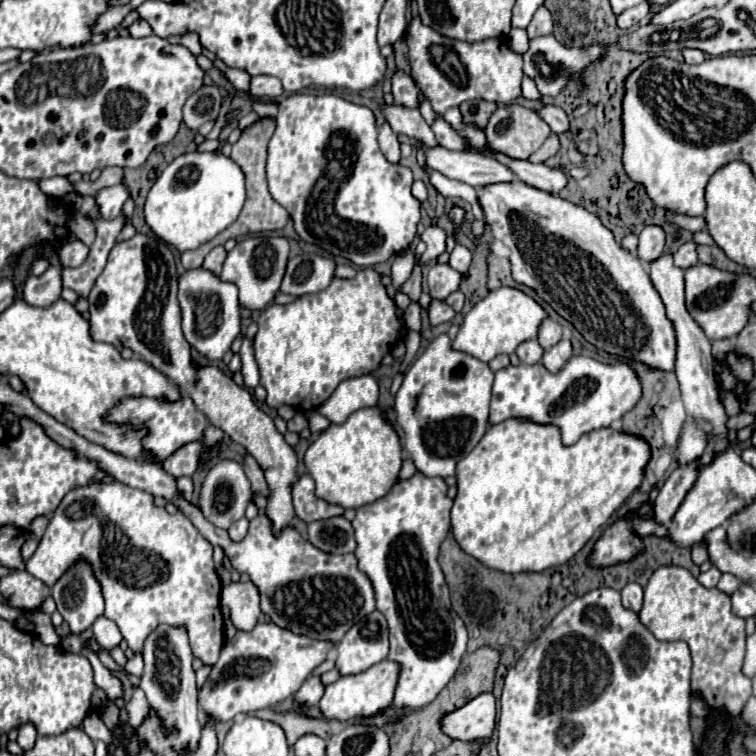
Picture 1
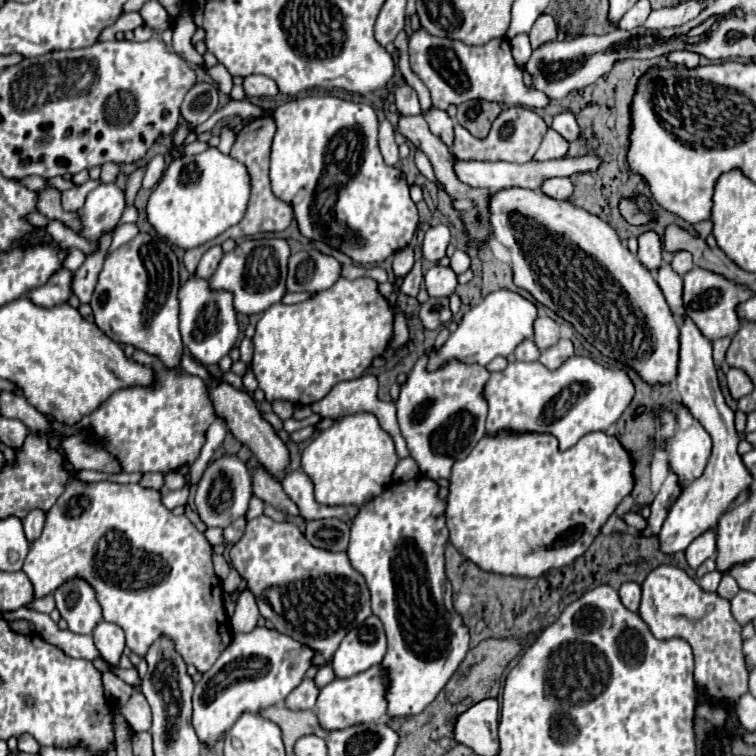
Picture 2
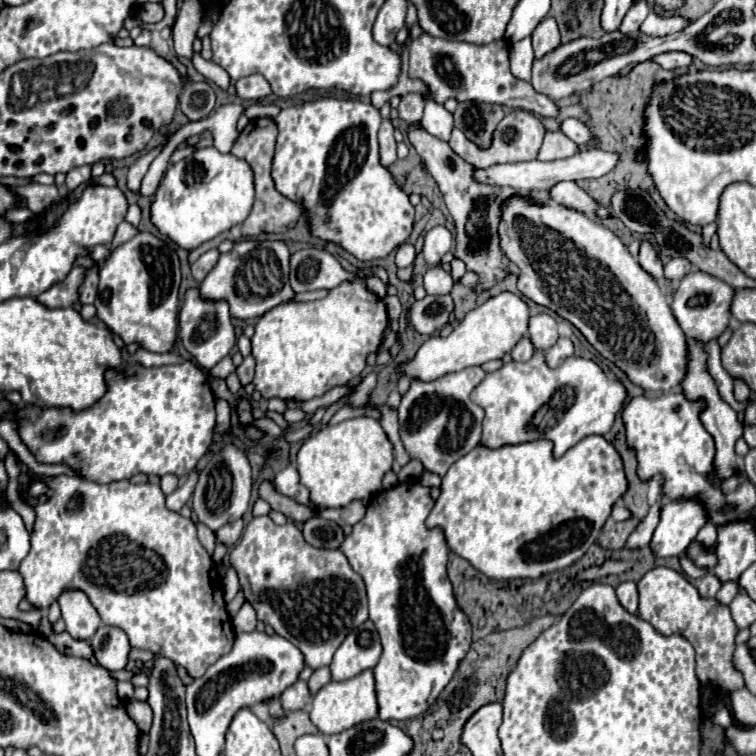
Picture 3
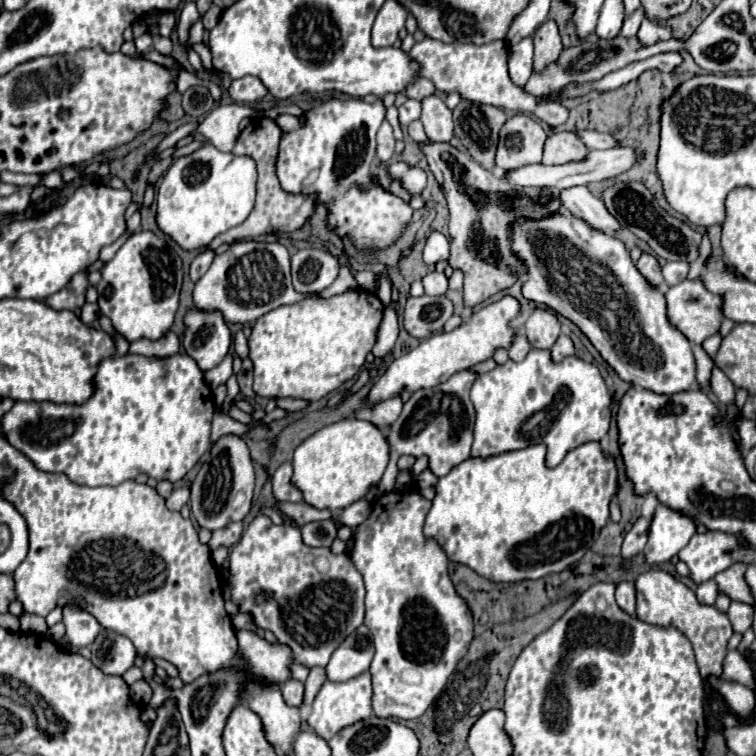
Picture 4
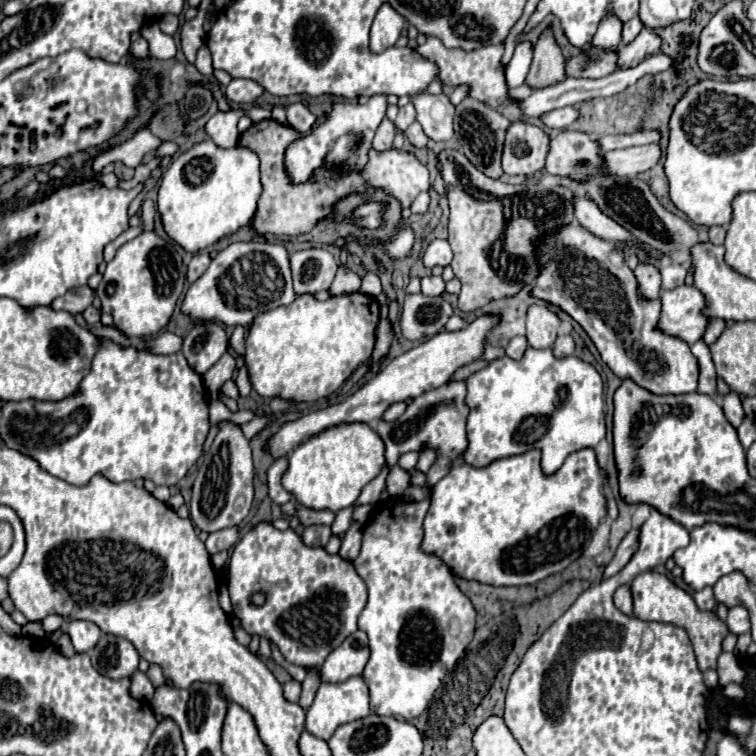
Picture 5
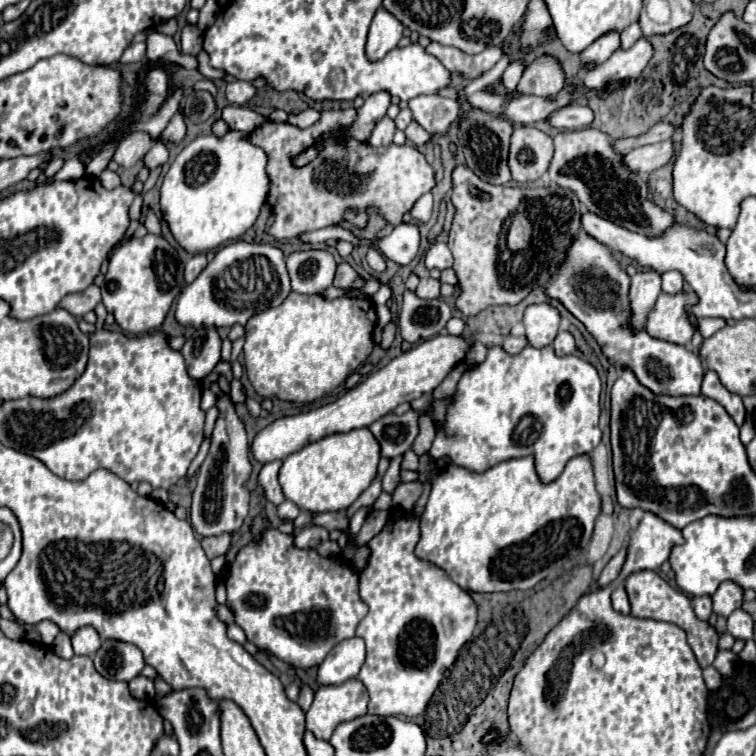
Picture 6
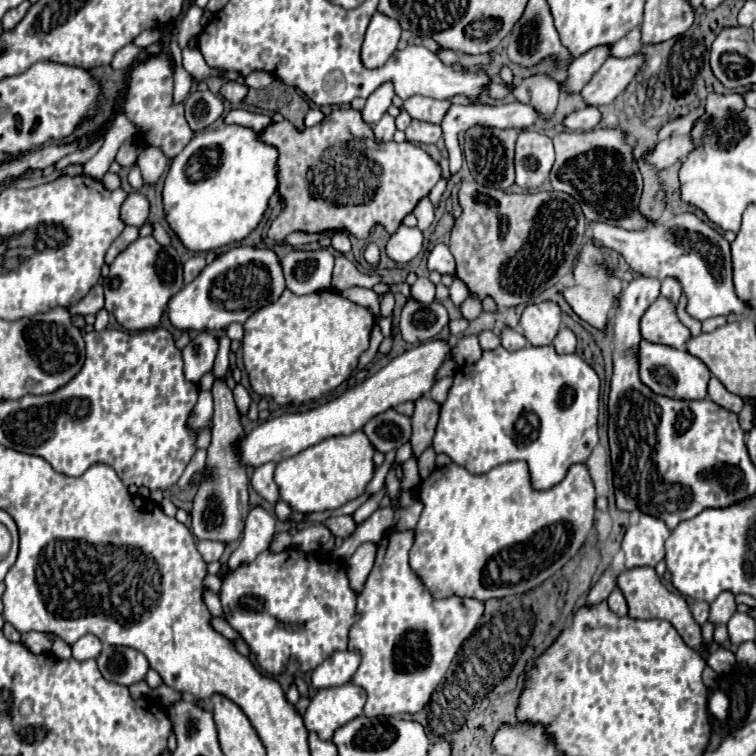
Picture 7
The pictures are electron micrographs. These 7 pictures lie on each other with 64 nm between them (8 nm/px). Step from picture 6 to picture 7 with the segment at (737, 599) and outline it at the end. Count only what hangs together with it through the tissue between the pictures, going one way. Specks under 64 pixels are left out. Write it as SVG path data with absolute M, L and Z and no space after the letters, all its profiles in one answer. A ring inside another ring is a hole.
M724 590L710 604L710 620L714 624L726 624L734 612L736 612L736 598L734 598L734 594L730 590Z

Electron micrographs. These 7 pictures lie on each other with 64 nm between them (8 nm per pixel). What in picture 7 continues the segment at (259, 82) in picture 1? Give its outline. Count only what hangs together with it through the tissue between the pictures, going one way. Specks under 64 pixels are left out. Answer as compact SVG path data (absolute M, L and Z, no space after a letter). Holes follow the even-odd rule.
M226 82L222 86L222 94L232 104L240 104L246 98L246 94L248 94L248 86L246 84L240 84L240 82Z

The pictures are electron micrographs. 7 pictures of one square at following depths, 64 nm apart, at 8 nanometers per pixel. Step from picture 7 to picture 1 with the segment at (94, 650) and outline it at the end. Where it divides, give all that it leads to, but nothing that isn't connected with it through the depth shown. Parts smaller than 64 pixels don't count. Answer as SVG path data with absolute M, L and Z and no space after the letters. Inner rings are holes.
M86 560L72 564L52 586L52 598L72 632L80 634L104 612L104 596L92 566Z

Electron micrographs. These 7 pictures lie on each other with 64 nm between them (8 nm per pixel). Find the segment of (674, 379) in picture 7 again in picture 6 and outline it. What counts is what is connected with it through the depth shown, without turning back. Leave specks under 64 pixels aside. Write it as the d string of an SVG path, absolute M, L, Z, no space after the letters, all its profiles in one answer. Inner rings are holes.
M586 232L576 234L570 242L570 248L566 250L566 260L560 264L558 272L546 282L544 294L548 298L560 300L566 310L586 326L586 330L600 344L602 354L616 370L630 368L638 382L654 394L700 394L704 364L692 350L650 336L646 332L646 326L642 326L640 330L634 330L630 326L630 276L606 244L598 242Z

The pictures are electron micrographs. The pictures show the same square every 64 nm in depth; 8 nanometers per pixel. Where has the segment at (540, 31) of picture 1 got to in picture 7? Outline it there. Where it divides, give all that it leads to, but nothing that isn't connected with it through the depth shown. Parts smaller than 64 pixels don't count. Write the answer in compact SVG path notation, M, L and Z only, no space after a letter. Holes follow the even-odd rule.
M534 74L516 80L514 96L518 102L530 102L540 116L550 116L558 104L560 82L548 74Z

